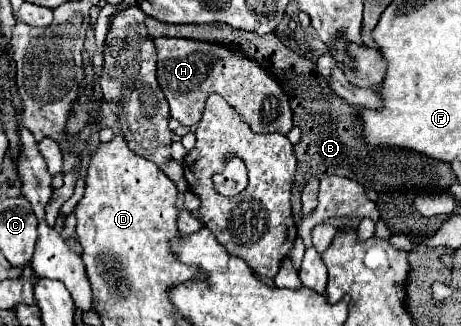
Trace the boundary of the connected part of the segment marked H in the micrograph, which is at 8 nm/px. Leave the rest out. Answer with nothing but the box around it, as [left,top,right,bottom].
[154,38,292,134]

